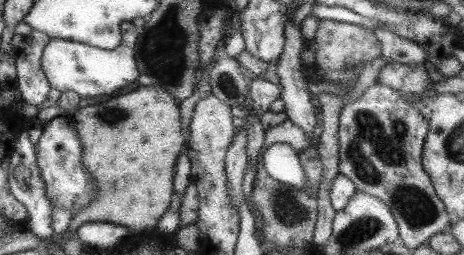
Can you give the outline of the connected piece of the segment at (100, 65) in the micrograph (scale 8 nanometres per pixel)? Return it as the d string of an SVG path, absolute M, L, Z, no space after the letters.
M131 22L119 23L121 31L120 43L113 49L101 49L86 43L73 42L59 38L51 38L44 46L40 58L40 67L48 80L49 86L59 92L71 91L80 98L93 98L111 94L137 78L134 44L138 30Z

